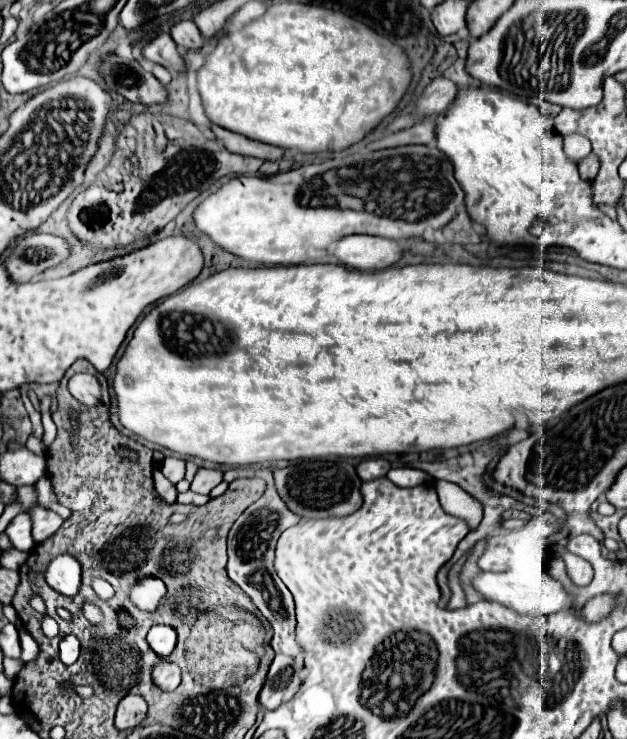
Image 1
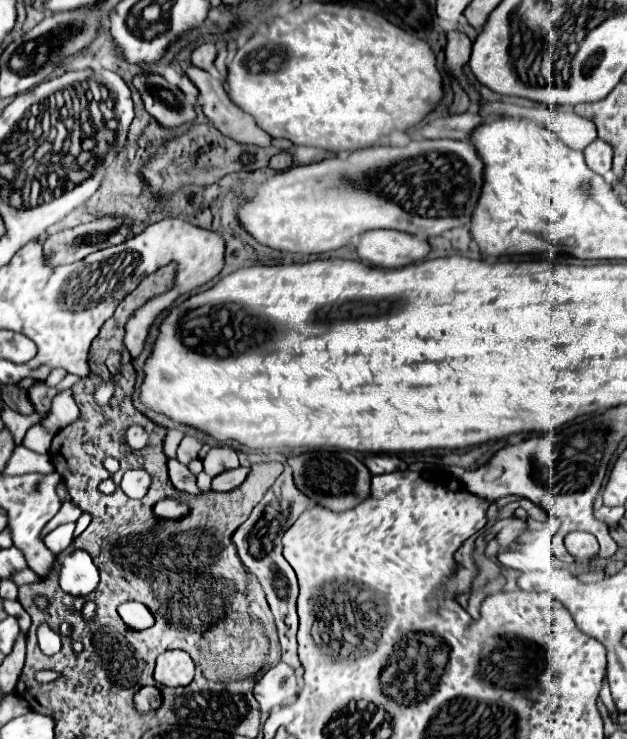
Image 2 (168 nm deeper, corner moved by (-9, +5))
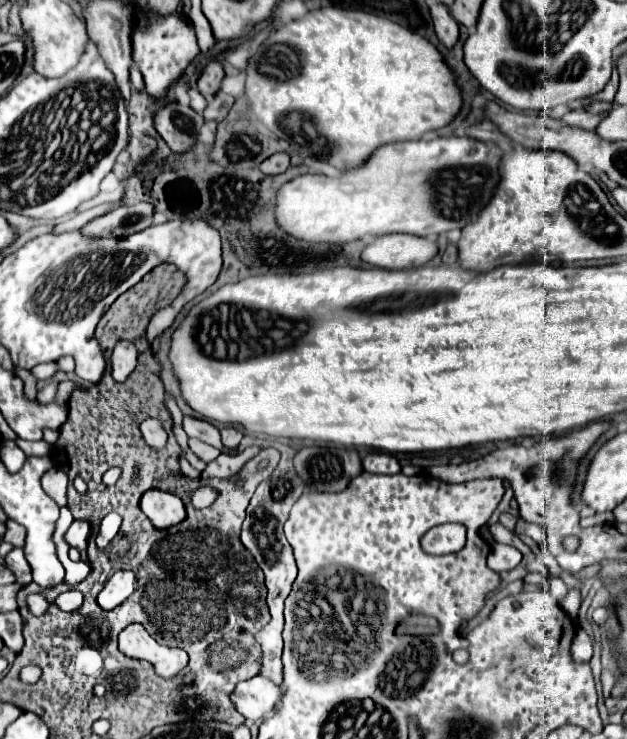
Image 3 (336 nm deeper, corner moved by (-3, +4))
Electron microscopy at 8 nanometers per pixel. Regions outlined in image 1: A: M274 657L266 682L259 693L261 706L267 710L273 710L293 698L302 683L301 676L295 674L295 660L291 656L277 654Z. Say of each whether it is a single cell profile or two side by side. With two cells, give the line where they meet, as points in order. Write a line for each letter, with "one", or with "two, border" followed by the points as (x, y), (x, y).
A: one

